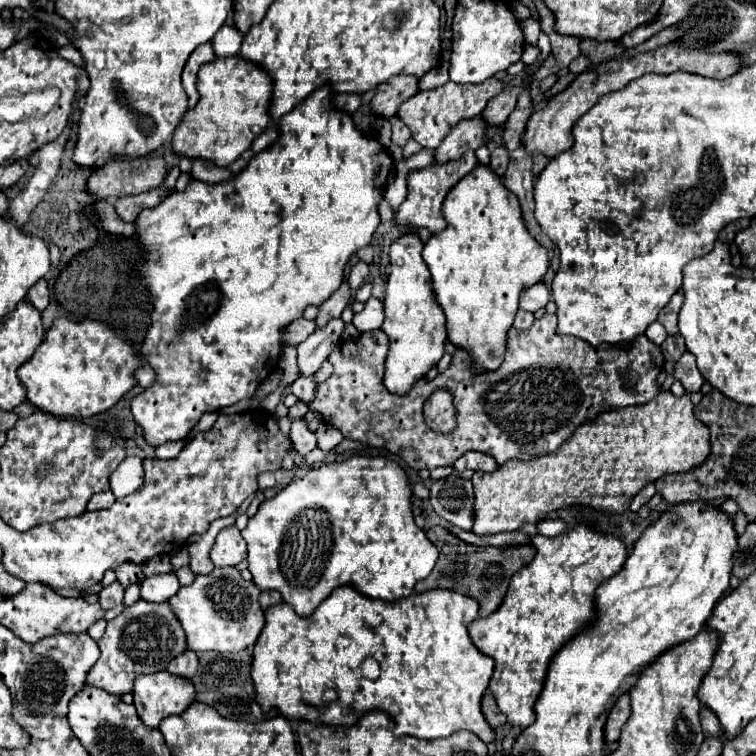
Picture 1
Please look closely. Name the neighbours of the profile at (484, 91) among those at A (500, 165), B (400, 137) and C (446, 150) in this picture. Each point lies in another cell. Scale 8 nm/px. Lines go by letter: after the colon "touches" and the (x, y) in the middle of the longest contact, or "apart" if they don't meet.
A: apart
B: touches (404, 124)
C: touches (451, 129)

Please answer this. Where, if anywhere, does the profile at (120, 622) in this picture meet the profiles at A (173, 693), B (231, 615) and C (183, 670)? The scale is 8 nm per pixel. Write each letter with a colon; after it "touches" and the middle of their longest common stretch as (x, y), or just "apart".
A: touches (144, 674)
B: touches (180, 624)
C: touches (174, 658)

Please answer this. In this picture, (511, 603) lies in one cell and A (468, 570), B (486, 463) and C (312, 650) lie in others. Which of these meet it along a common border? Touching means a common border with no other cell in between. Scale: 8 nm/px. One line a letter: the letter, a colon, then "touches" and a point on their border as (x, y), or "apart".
A: touches (510, 580)
B: apart
C: touches (474, 644)

